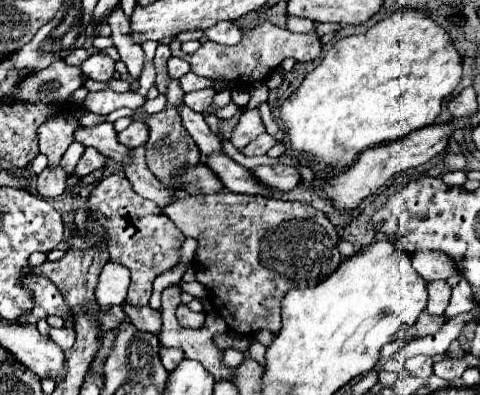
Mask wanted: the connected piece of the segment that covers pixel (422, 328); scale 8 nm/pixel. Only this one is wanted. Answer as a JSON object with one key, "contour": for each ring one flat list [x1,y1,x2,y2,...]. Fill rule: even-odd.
{"contour":[[423,311,423,313,419,315,417,323,415,323,413,327,409,327,409,331,405,331,401,337,397,337,397,341,399,341,401,345,405,345,405,343,409,343,409,341,413,341,413,339,421,339,421,337,425,337,425,335,433,335,433,333,439,331,439,327,441,327,443,323,447,323,447,317,445,317,445,315,429,315,429,313]]}

